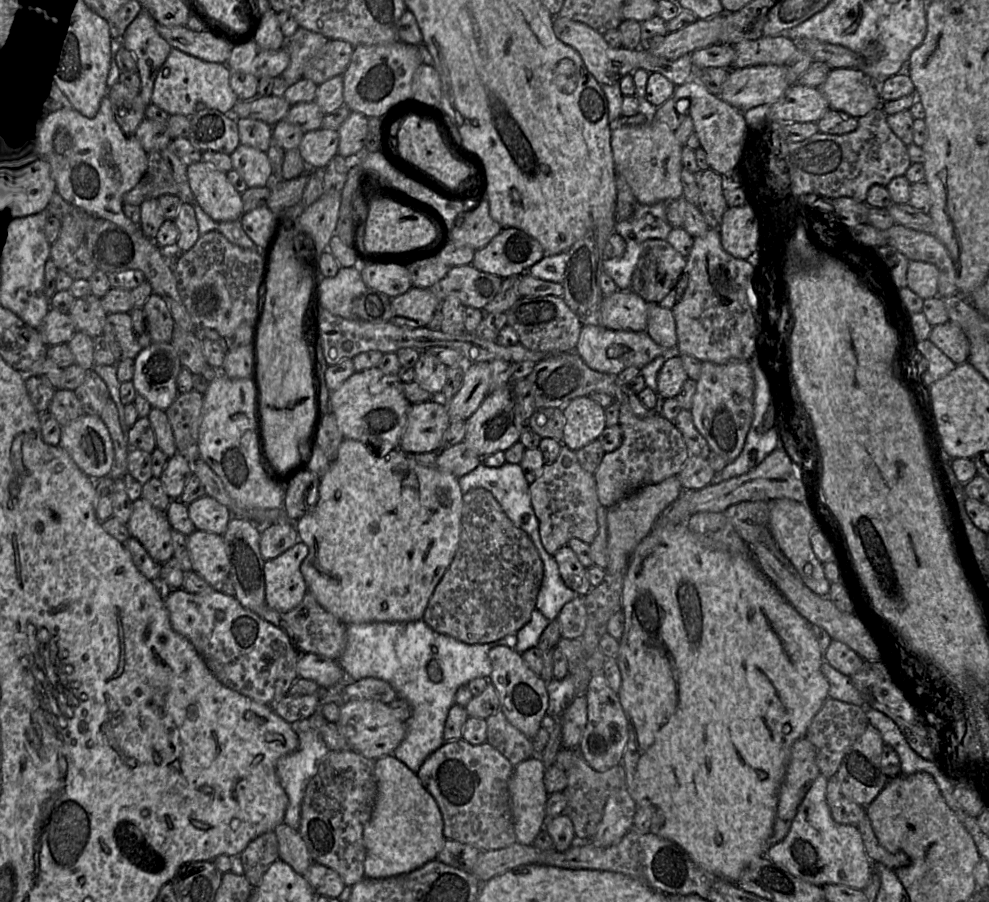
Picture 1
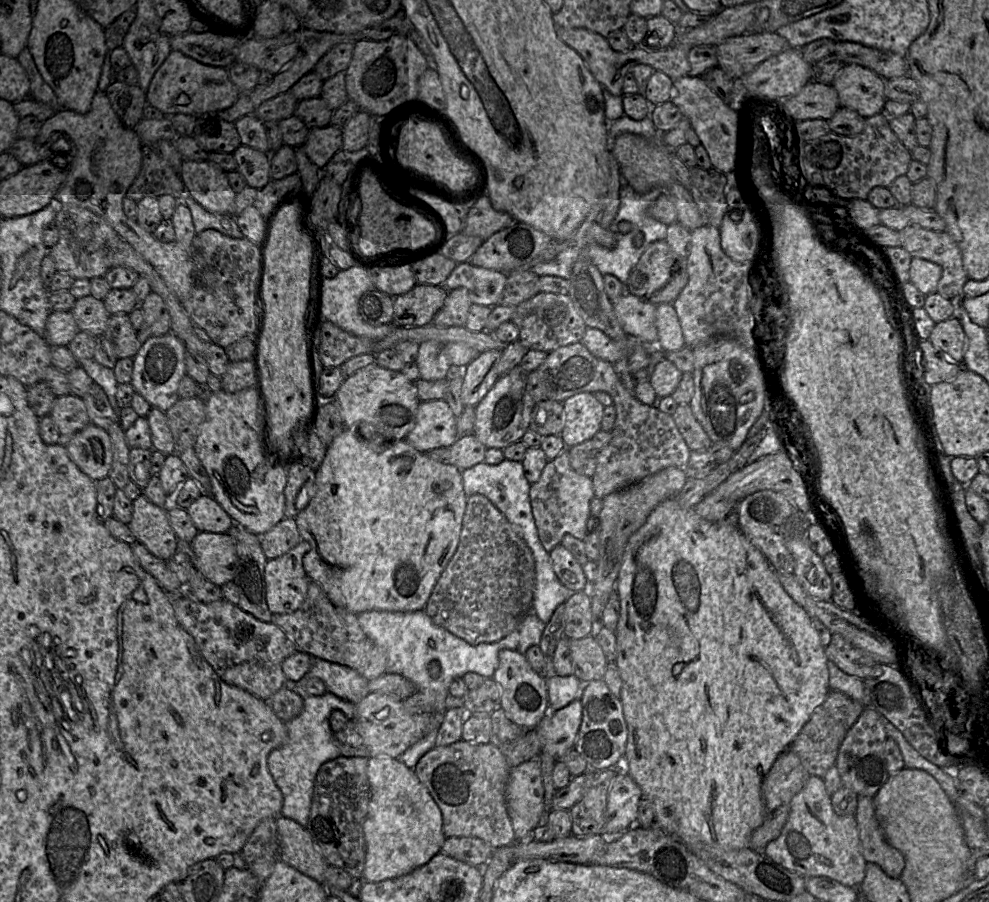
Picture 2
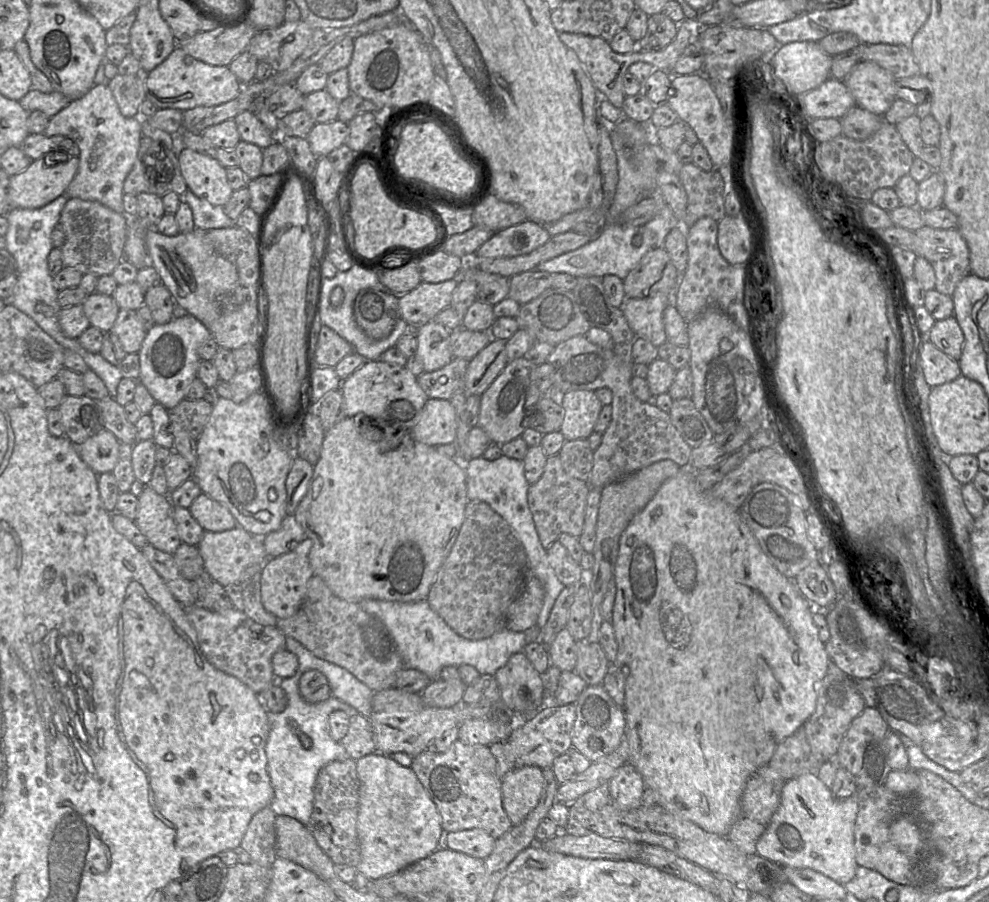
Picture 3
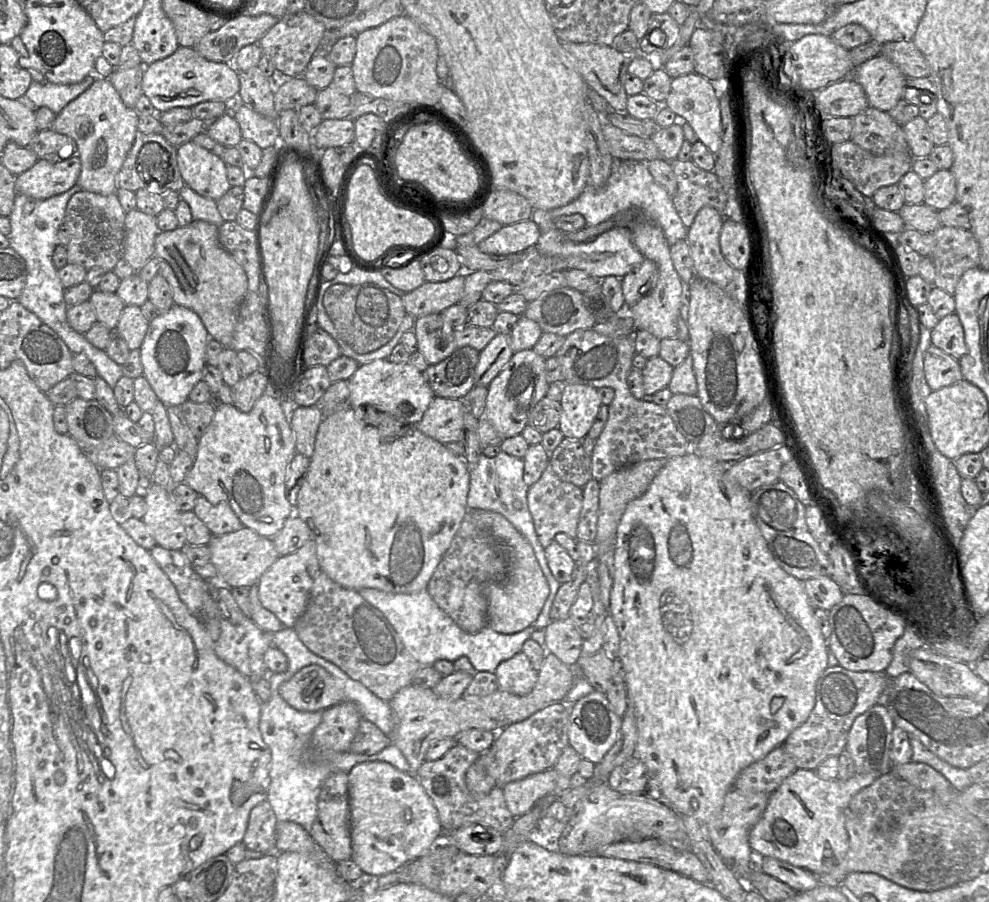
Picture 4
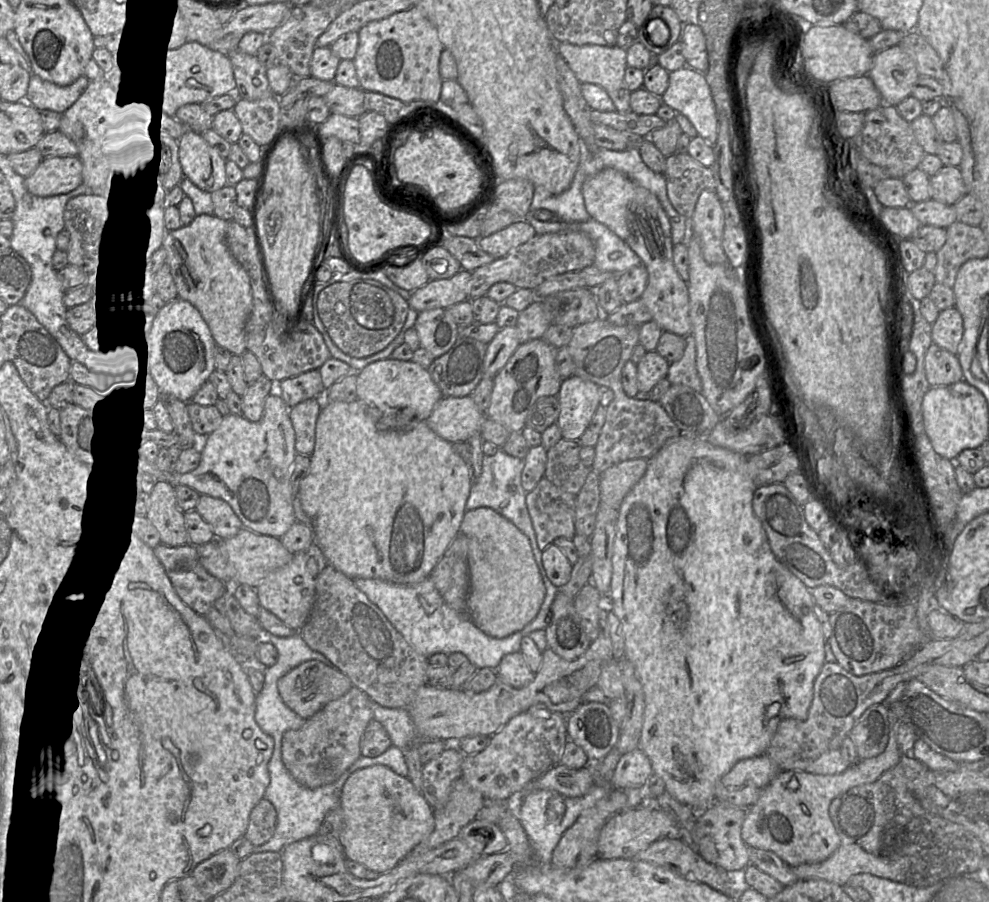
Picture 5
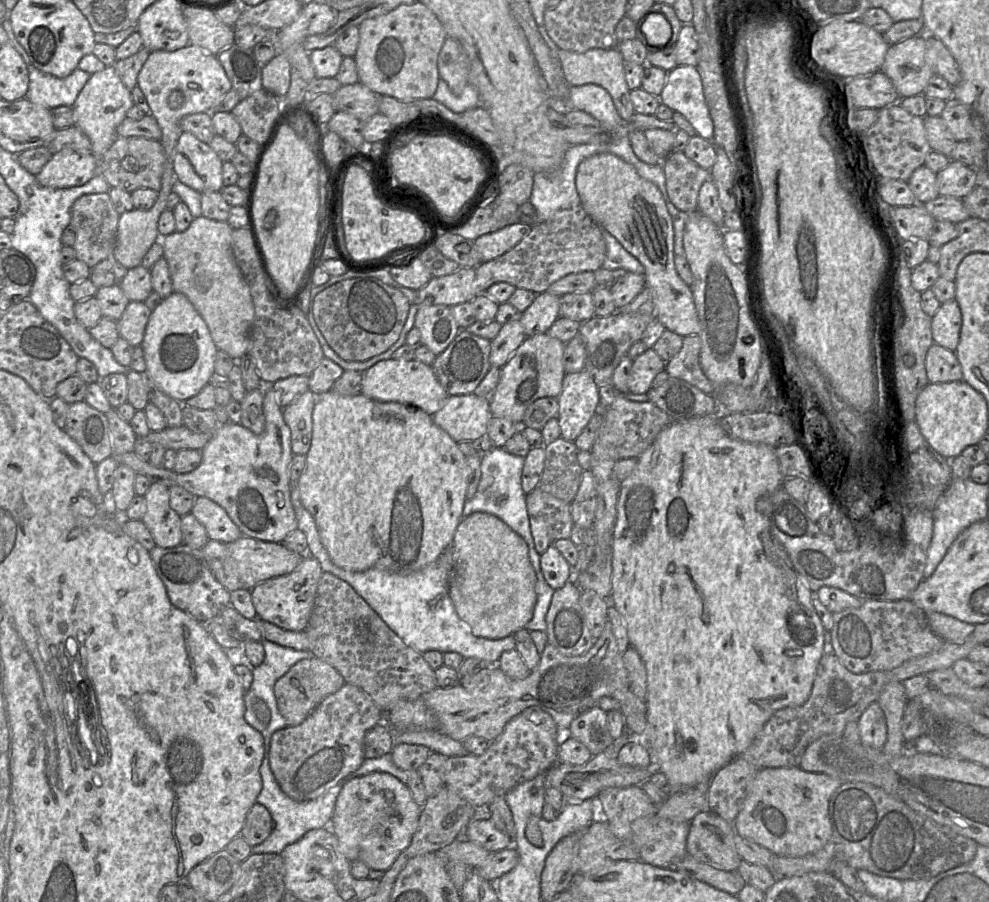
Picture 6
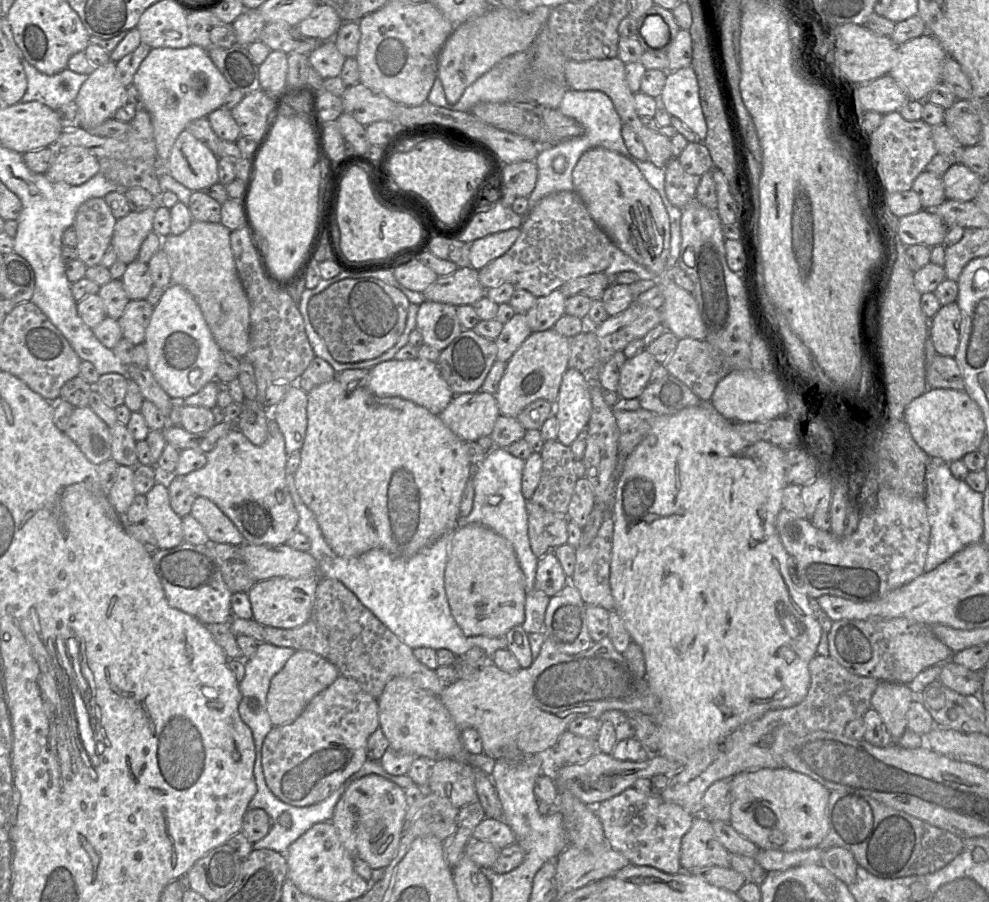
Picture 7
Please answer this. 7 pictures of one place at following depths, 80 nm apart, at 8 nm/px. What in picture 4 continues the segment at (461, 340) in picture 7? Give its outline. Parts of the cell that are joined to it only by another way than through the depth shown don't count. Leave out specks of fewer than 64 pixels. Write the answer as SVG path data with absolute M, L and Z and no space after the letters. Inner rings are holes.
M470 346L457 347L451 355L422 372L437 397L462 399L476 385L480 352Z

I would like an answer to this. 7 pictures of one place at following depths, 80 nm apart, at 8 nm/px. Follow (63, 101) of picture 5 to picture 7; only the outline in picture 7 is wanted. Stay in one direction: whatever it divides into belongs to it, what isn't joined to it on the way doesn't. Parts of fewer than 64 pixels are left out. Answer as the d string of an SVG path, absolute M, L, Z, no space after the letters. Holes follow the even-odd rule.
M16 53L15 55L21 62L21 65L23 66L27 77L27 90L20 102L25 103L30 101L38 101L47 105L53 110L57 110L63 105L75 101L80 87L88 77L88 75L86 74L79 74L73 72L68 68L65 68L57 74L47 75L38 71L25 58L20 58L19 55L17 55Z

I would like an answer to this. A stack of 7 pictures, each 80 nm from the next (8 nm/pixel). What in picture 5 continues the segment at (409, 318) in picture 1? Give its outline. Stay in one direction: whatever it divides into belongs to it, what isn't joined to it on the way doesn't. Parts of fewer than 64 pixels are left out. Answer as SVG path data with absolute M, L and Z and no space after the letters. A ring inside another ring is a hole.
M461 269L448 279L429 280L411 292L408 304L417 312L435 308L447 309L468 299L471 272Z

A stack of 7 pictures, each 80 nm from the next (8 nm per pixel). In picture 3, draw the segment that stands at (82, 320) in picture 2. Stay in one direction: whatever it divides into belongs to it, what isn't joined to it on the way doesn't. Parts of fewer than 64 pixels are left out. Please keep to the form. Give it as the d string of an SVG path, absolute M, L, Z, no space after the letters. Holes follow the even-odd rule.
M97 291L88 294L82 305L90 325L103 332L111 330L120 311L120 307L111 295Z

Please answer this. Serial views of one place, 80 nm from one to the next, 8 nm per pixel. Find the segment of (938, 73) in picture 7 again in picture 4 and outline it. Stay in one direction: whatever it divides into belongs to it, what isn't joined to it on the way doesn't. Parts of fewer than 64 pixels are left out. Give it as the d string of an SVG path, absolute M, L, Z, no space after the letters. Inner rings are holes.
M881 54L865 61L851 76L863 87L870 107L888 112L903 98L907 77Z

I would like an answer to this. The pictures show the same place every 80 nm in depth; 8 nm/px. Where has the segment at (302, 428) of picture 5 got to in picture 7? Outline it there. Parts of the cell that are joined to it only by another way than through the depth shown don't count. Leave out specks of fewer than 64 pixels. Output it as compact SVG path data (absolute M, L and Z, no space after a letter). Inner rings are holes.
M297 383L291 384L281 401L271 410L285 440L289 456L300 451L307 429L307 393Z

